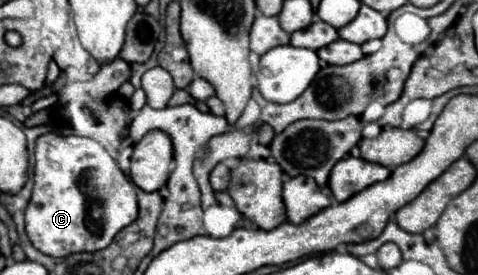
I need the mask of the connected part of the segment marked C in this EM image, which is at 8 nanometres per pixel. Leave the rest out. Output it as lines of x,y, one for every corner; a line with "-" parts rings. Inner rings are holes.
44,133
36,139
34,159
34,187
30,203
26,207
26,235
40,253
50,257
68,257
72,253
102,251
112,243
120,229
136,221
138,203
134,183
128,181
108,151
94,139

